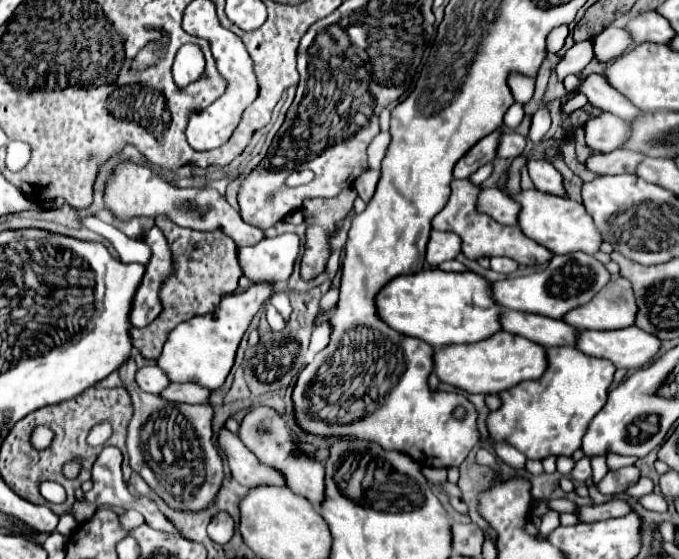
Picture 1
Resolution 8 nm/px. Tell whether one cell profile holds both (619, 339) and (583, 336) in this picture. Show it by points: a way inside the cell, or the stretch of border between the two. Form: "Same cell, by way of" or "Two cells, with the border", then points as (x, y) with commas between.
Same cell, by way of (594, 336)

